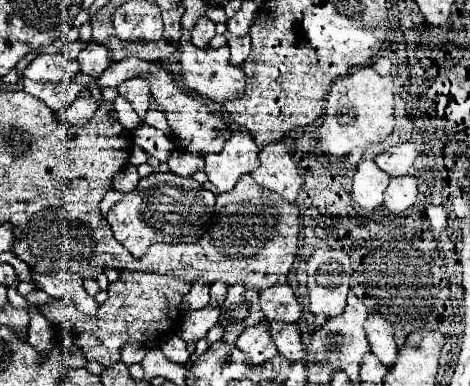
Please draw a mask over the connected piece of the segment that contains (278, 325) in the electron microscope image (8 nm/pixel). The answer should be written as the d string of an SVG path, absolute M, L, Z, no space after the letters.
M271 321L269 323L269 335L273 337L273 343L275 343L277 351L283 357L287 357L287 361L303 359L303 343L301 343L297 325Z

